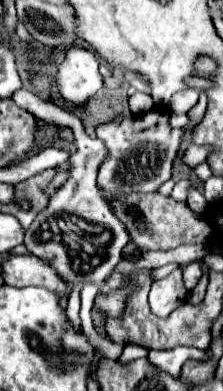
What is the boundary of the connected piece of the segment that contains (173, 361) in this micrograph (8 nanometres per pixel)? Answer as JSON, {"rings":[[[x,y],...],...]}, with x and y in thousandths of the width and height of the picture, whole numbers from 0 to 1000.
{"rings":[[[870,887],[717,893],[717,898],[673,898],[664,918],[700,939],[753,949],[762,959],[798,959],[825,923],[843,923],[843,918],[924,918],[924,898],[897,898],[897,893],[870,893]]]}

